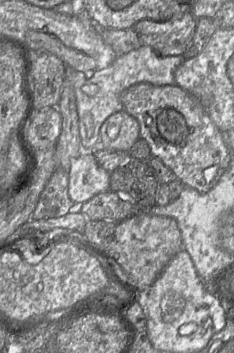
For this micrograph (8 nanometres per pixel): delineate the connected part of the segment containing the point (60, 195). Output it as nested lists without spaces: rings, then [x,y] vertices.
[[[57,168],[40,195],[32,219],[44,220],[66,215],[74,202],[68,194],[68,171]]]

